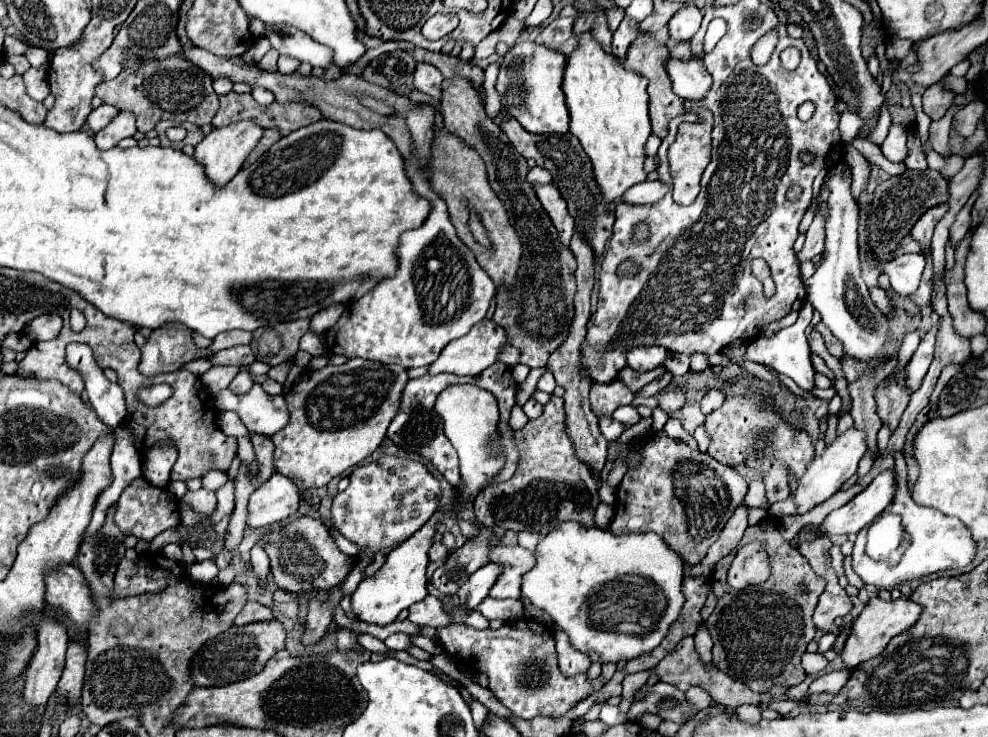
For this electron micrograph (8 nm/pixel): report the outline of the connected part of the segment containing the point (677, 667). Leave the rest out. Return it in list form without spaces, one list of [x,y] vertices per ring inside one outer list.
[[[691,635],[685,637],[653,671],[659,675],[661,681],[671,683],[671,685],[679,687],[681,691],[687,691],[691,685],[699,685],[699,687],[707,689],[707,693],[713,697],[715,703],[725,705],[725,707],[739,707],[739,705],[743,705],[743,703],[763,705],[763,703],[769,703],[773,697],[779,697],[779,695],[783,695],[783,693],[787,693],[787,689],[773,689],[771,693],[765,693],[765,695],[763,695],[763,693],[761,693],[761,695],[759,695],[759,693],[753,693],[747,685],[743,685],[743,683],[731,679],[727,673],[719,671],[713,663],[709,663],[709,665],[703,663],[701,657],[699,657],[699,653],[695,651],[695,643],[693,643],[693,637],[691,637]]]

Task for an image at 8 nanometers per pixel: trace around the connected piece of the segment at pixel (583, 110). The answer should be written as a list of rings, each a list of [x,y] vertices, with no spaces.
[[[587,31],[579,35],[579,47],[569,55],[563,79],[563,91],[571,113],[571,133],[579,139],[587,151],[595,181],[603,191],[605,203],[621,201],[623,193],[647,181],[643,169],[645,143],[651,135],[649,111],[647,111],[647,79],[627,71],[615,55],[609,55]]]

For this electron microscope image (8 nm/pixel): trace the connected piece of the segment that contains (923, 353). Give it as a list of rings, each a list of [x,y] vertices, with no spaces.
[[[933,327],[927,337],[921,341],[919,349],[915,351],[915,355],[911,357],[909,365],[907,365],[907,379],[905,379],[905,385],[911,389],[911,391],[917,391],[921,387],[921,381],[933,361],[933,345],[935,345],[935,335],[937,335],[937,327]]]

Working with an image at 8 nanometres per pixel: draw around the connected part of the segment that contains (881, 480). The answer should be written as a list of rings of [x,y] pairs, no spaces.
[[[883,471],[877,475],[869,487],[865,487],[857,497],[853,497],[847,505],[827,515],[827,519],[819,525],[809,525],[805,529],[805,537],[811,539],[817,533],[821,535],[849,535],[859,533],[867,527],[889,503],[895,493],[895,471]]]

